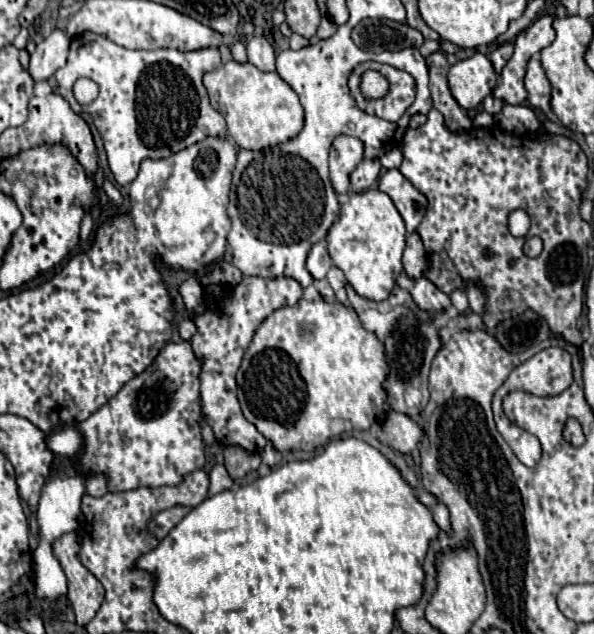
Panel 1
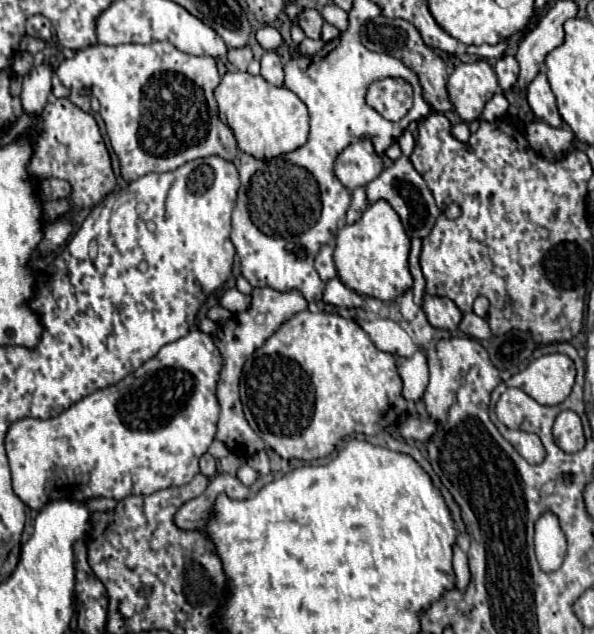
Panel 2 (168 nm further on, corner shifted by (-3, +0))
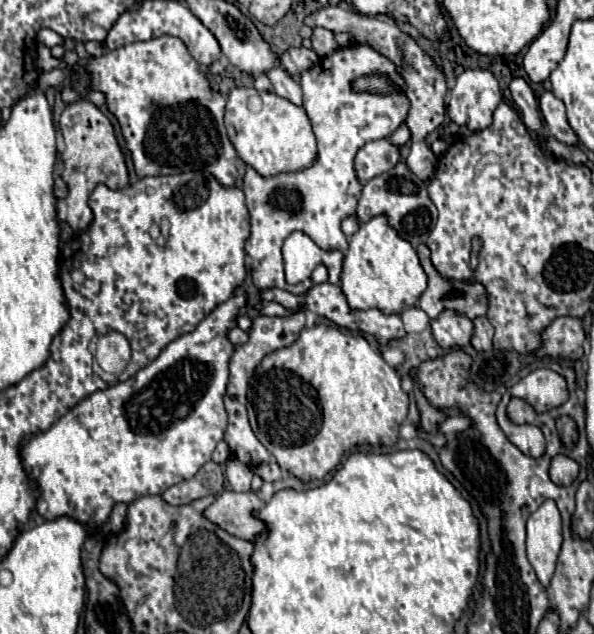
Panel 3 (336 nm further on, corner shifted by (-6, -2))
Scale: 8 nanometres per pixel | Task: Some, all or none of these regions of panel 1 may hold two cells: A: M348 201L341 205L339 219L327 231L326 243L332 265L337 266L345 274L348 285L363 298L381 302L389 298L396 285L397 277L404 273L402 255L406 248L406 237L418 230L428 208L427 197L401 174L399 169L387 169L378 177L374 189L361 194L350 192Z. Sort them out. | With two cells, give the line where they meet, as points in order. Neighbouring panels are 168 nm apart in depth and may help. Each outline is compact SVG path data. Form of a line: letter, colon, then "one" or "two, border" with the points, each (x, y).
A: two, border (376, 187), (392, 202), (402, 219), (407, 235)

